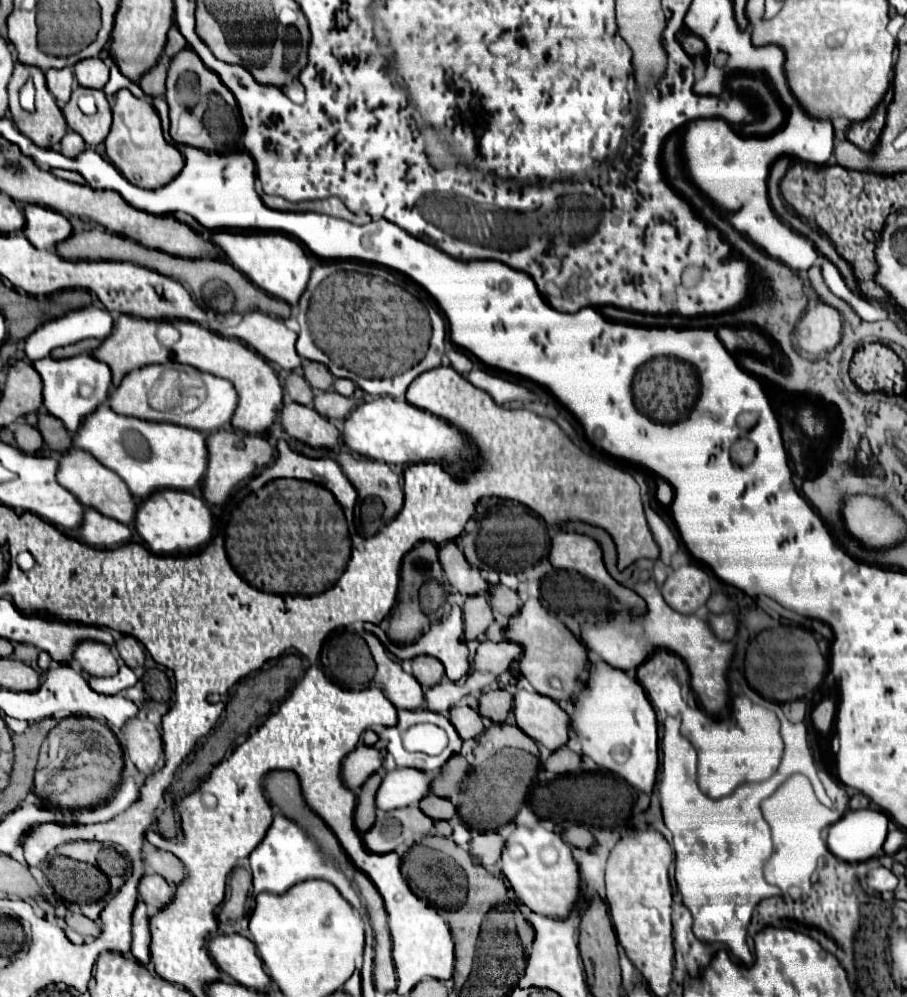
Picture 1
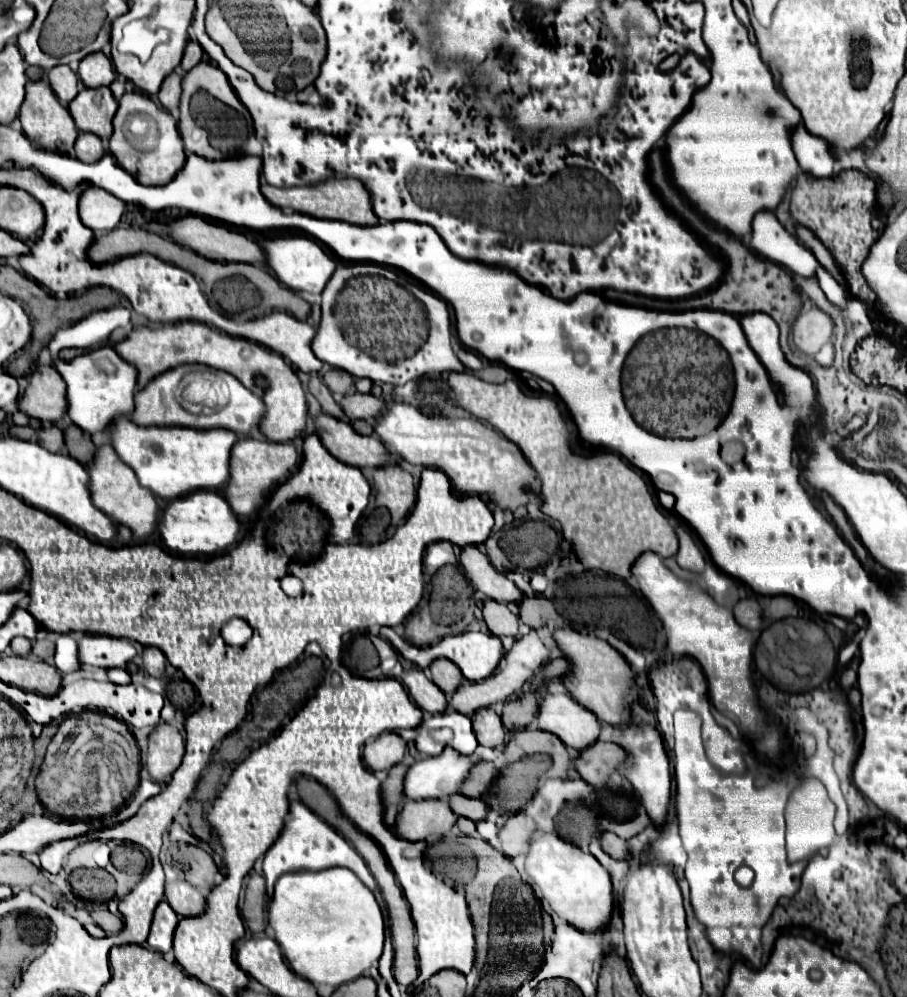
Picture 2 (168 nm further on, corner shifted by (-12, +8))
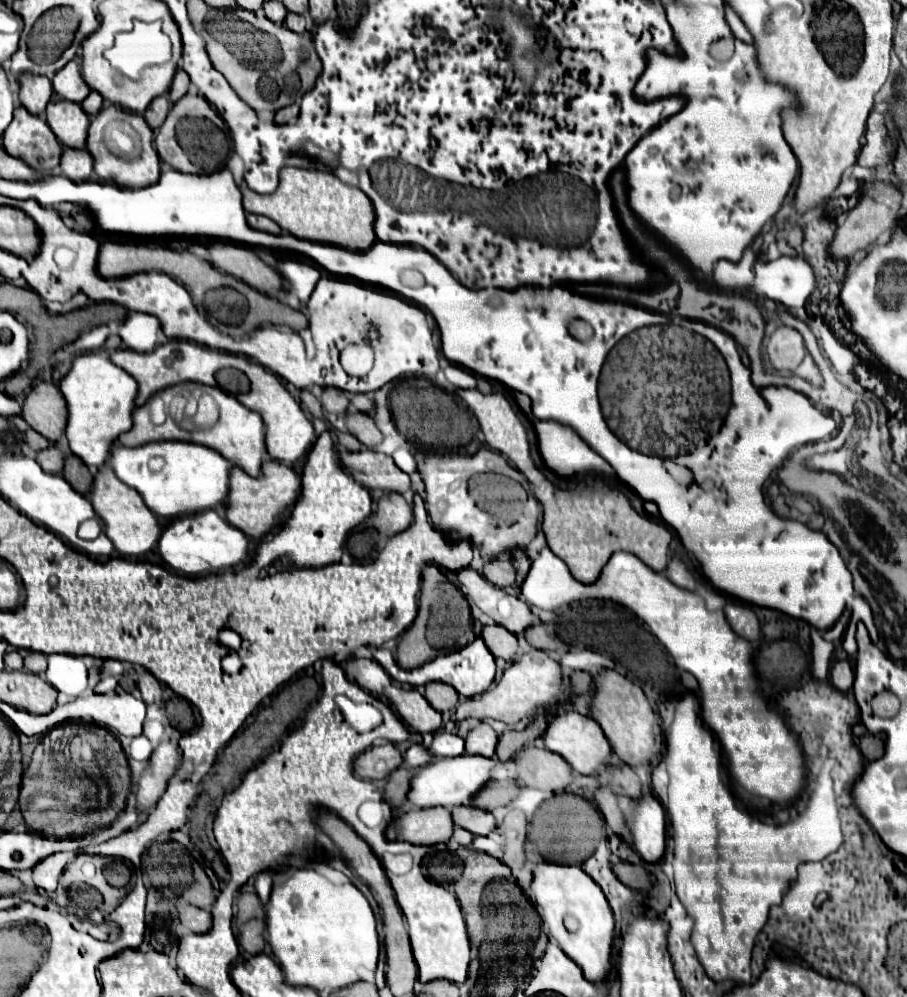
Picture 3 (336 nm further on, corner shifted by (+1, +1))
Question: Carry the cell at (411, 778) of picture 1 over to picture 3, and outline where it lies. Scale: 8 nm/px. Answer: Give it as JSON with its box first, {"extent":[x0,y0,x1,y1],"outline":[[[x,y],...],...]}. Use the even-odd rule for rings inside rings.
{"extent":[406,756,494,808],"outline":[[[456,756],[456,758],[434,758],[426,766],[420,766],[414,778],[410,780],[410,790],[406,794],[408,802],[418,808],[430,808],[430,806],[444,806],[452,808],[458,804],[468,804],[470,798],[490,780],[490,770],[494,768],[492,758],[484,756]]]}

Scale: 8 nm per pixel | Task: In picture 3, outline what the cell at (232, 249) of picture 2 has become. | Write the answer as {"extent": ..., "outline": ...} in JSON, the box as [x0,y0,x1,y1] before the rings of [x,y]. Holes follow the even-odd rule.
{"extent":[206,242,282,294],"outline":[[[214,242],[206,246],[208,250],[208,262],[250,284],[252,288],[258,288],[260,292],[272,294],[274,290],[282,290],[282,276],[272,266],[266,266],[250,248],[228,244],[228,242]]]}

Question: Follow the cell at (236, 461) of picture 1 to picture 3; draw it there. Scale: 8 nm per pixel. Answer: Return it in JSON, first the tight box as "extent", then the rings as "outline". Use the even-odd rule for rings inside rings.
{"extent":[226,460,300,538],"outline":[[[274,460],[262,462],[260,478],[248,476],[246,472],[242,472],[240,466],[234,464],[230,468],[230,488],[228,488],[228,498],[226,498],[226,520],[232,526],[236,526],[238,530],[242,530],[246,536],[260,538],[276,524],[276,520],[284,514],[284,510],[294,504],[294,500],[298,498],[298,488],[300,488],[300,480],[294,474],[294,470],[290,470],[290,466],[286,466],[278,460],[276,462]]]}

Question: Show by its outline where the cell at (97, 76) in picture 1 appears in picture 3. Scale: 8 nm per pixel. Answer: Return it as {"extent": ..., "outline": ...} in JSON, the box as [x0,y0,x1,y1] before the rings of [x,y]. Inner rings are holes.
{"extent":[52,60,90,102],"outline":[[[72,60],[60,72],[56,72],[52,84],[54,84],[56,94],[62,100],[82,102],[90,94],[90,86],[86,84],[86,80],[82,76],[82,66],[78,60]]]}

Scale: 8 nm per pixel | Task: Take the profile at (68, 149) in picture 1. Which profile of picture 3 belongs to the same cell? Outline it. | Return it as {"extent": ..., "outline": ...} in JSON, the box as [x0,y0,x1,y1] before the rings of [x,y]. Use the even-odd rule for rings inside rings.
{"extent":[60,148,92,180],"outline":[[[64,148],[60,168],[64,176],[70,176],[70,180],[88,180],[92,174],[92,156],[88,150]]]}

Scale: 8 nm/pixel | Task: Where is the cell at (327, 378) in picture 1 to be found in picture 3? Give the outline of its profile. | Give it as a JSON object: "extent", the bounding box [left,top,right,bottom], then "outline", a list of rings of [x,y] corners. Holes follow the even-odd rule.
{"extent":[320,386,350,414],"outline":[[[332,386],[322,388],[320,402],[326,412],[334,412],[334,414],[346,414],[350,408],[350,400],[348,400],[346,392],[340,388],[332,388]]]}

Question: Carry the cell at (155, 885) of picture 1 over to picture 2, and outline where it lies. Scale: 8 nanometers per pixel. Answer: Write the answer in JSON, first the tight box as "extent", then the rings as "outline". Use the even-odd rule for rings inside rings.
{"extent":[165,881,205,917],"outline":[[[185,881],[169,883],[165,897],[179,917],[195,917],[205,909],[205,895]]]}

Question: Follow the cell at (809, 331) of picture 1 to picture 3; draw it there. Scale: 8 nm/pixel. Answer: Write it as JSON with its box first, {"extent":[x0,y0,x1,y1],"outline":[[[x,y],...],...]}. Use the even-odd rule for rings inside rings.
{"extent":[766,326,806,372],"outline":[[[778,326],[776,332],[770,336],[766,352],[768,352],[770,362],[776,370],[794,372],[794,368],[806,356],[804,338],[798,330],[790,328],[790,326]]]}

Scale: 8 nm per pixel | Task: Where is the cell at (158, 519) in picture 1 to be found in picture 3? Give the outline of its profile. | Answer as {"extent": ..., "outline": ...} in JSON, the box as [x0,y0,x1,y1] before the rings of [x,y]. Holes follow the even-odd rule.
{"extent":[158,510,248,578],"outline":[[[204,510],[174,518],[160,534],[158,552],[162,560],[176,572],[198,578],[244,562],[248,556],[248,538],[238,528],[220,518],[214,510]]]}

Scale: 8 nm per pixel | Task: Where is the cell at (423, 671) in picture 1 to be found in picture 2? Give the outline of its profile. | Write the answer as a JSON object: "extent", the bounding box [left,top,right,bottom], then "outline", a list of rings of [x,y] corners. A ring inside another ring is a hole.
{"extent":[431,659,463,695],"outline":[[[437,659],[431,663],[431,679],[433,683],[445,693],[451,695],[455,693],[455,689],[463,683],[463,675],[459,671],[459,667],[447,659]]]}

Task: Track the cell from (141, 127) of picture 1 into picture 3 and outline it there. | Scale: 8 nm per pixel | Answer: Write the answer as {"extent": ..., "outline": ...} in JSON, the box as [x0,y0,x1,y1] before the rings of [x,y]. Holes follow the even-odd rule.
{"extent":[86,106,160,188],"outline":[[[108,106],[108,108],[102,108],[96,118],[92,120],[90,124],[90,132],[88,132],[88,140],[86,140],[86,150],[92,154],[94,158],[94,170],[96,174],[102,178],[102,180],[110,180],[112,184],[118,184],[122,188],[146,188],[150,184],[156,184],[158,182],[158,176],[160,176],[160,158],[158,158],[158,152],[154,148],[154,136],[152,136],[152,130],[150,126],[146,124],[146,120],[140,116],[140,114],[132,114],[132,112],[126,112],[124,108],[120,106]],[[112,120],[128,120],[136,132],[140,134],[140,142],[142,142],[142,152],[140,156],[132,158],[132,160],[118,160],[118,156],[114,156],[106,144],[102,144],[102,132],[104,132],[104,126],[106,122],[112,122]]]}

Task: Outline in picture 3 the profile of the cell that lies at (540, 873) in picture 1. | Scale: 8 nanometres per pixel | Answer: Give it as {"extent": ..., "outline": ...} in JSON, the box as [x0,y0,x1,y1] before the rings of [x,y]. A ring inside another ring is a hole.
{"extent":[530,862,614,980],"outline":[[[538,862],[532,870],[530,890],[538,914],[548,924],[550,934],[558,940],[560,948],[586,972],[588,980],[604,980],[610,970],[614,918],[600,886],[580,866]],[[564,916],[574,916],[578,920],[576,932],[566,930]]]}

